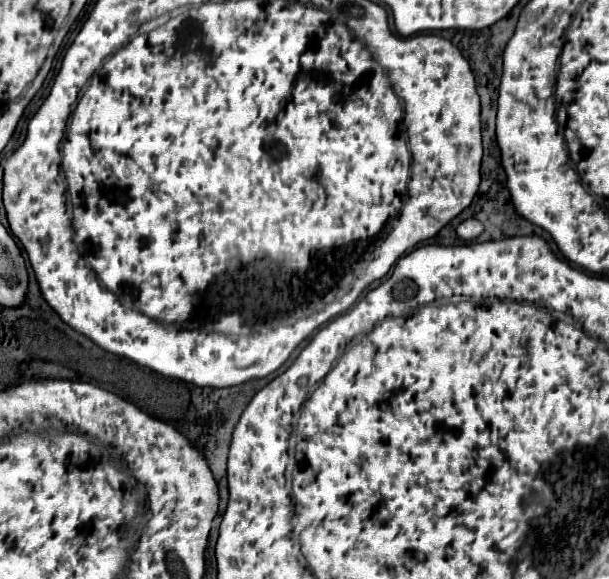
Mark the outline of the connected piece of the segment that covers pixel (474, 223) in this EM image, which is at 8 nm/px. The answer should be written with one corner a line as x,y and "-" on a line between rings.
467,219
467,221
463,221
463,223
457,227
457,235
459,235
459,239
463,239
463,241
473,241
473,239
477,239
477,237
481,235
481,231
483,231
483,225
481,225
477,219

